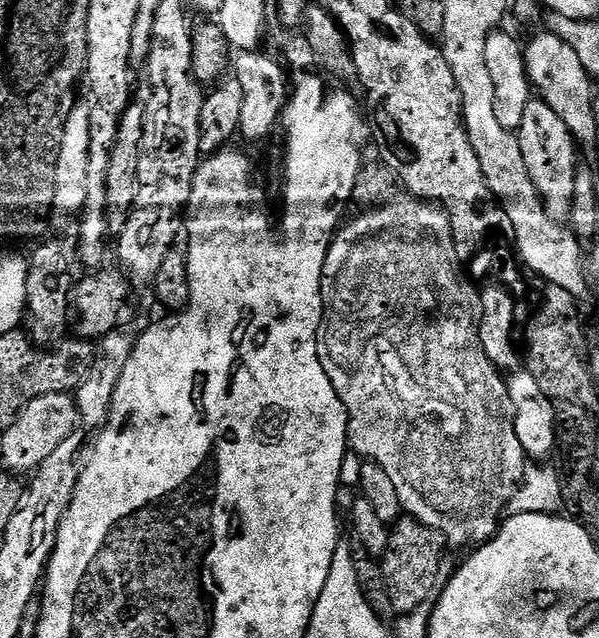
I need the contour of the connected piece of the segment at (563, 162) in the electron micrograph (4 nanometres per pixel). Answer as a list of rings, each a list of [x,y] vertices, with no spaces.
[[[530,99],[523,113],[520,129],[516,130],[517,142],[523,151],[523,163],[529,172],[537,194],[545,205],[545,214],[551,221],[568,222],[569,212],[573,206],[573,192],[579,162],[578,146],[569,134],[567,124],[563,123],[560,113],[551,111],[542,99]]]

